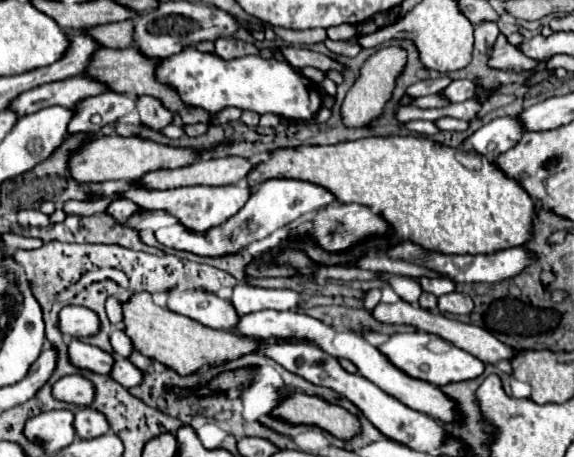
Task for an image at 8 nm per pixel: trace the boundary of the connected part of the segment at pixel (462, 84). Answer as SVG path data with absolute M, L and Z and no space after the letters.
M462 79L462 81L452 81L448 87L444 87L440 91L442 97L446 97L450 103L460 103L460 101L466 101L474 95L476 91L476 85L474 81L470 79Z

